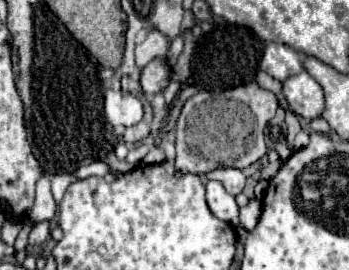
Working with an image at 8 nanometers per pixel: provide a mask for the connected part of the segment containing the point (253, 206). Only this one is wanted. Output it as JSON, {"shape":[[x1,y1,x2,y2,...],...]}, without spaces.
{"shape":[[252,197,250,201,248,201,248,205,246,207,240,207,240,225,244,227,244,229,254,229,254,225,256,225,256,221,258,221,258,217,260,217,260,199,258,197]]}

